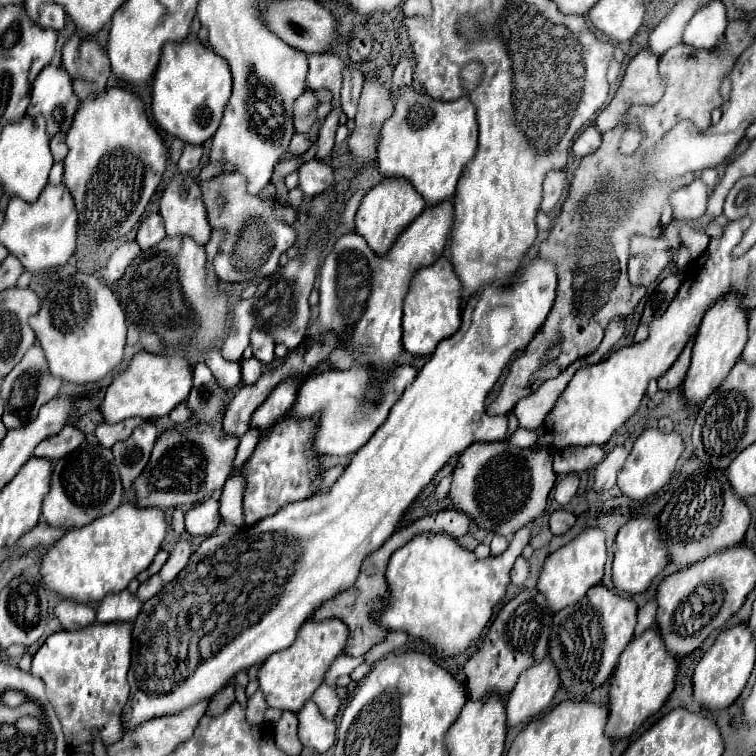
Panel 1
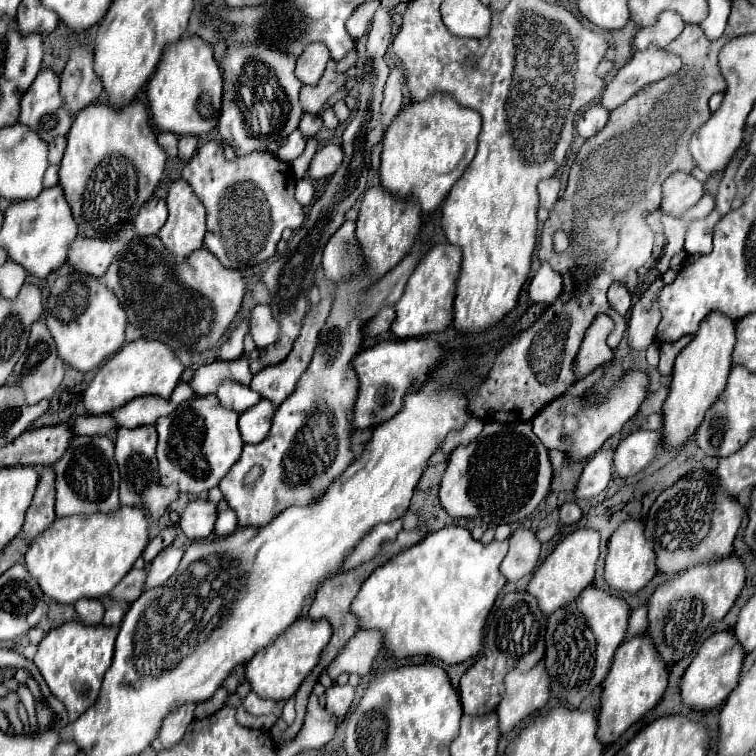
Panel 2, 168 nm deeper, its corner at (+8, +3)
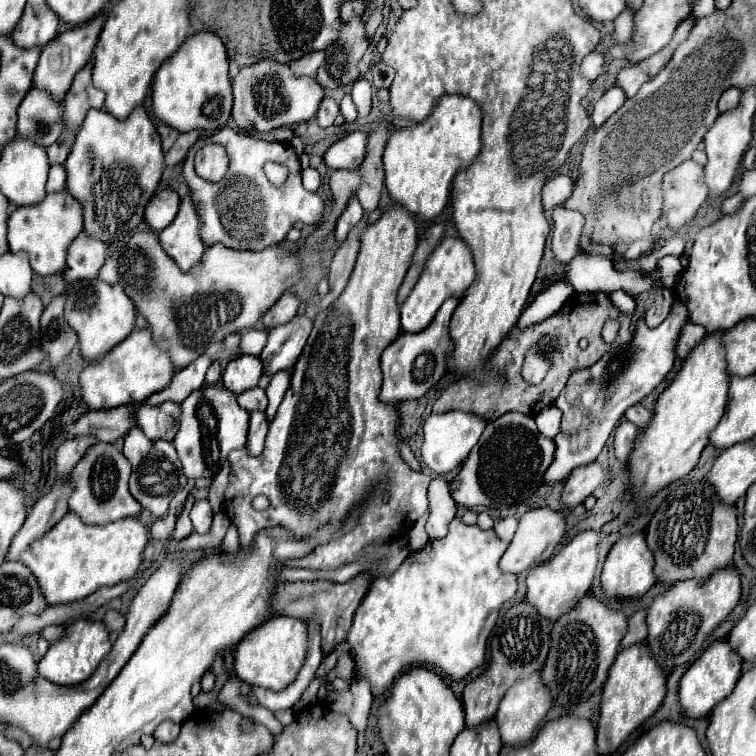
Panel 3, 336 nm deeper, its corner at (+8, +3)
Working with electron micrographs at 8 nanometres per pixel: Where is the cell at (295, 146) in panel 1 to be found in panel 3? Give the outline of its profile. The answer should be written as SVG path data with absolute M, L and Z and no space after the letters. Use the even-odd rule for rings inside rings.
M325 97L325 99L321 101L321 105L319 105L317 115L315 115L317 125L319 125L319 127L323 127L323 129L325 129L325 127L329 127L329 125L333 125L333 121L335 121L337 113L339 113L339 105L337 105L331 97Z

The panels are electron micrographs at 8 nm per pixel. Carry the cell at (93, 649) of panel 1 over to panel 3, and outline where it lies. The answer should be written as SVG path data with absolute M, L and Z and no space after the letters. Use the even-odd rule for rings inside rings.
M87 619L73 621L71 625L67 625L63 637L49 645L45 657L39 661L39 675L55 685L67 685L67 687L79 685L95 673L95 669L105 659L105 655L109 655L109 651L111 651L109 633L101 625L101 621L87 621Z

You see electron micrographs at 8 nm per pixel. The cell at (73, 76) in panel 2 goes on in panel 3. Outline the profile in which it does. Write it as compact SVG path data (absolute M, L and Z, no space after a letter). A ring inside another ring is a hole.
M89 61L73 79L63 105L65 105L65 125L79 129L81 121L85 119L85 113L89 109L101 109L103 101L105 101L105 93L101 93L99 89L93 87L91 83L91 69L93 69L93 61Z

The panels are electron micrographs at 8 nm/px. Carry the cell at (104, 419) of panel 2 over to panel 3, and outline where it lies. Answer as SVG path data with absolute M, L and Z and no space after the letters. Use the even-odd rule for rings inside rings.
M141 403L133 409L133 419L137 421L137 427L153 441L165 439L173 441L179 425L179 405L165 403L159 407L149 409L149 405Z

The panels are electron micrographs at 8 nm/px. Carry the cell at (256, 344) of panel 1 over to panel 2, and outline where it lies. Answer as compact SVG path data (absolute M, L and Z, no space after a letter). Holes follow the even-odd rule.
M257 305L253 309L249 327L251 327L251 335L253 335L253 339L255 339L255 343L257 343L259 349L277 341L279 323L275 321L273 311L271 311L269 305Z

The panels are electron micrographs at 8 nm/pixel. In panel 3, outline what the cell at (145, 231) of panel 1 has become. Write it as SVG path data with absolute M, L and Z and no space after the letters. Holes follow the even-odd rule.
M165 189L157 193L145 207L145 223L153 231L163 231L173 221L177 207L179 207L177 193L173 193L171 189Z

